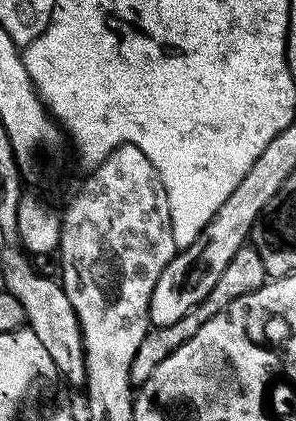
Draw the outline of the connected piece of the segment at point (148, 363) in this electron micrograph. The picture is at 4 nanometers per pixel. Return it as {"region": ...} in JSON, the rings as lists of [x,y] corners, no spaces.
{"region":[[[250,244],[242,246],[236,252],[236,256],[232,256],[228,268],[224,268],[224,276],[220,276],[220,280],[216,280],[216,288],[212,288],[212,292],[208,292],[208,296],[204,296],[204,300],[200,300],[200,304],[196,304],[196,308],[184,312],[184,316],[180,316],[180,320],[176,320],[176,324],[154,326],[144,336],[144,340],[140,340],[140,348],[136,348],[136,360],[132,360],[131,383],[146,382],[148,376],[152,376],[152,372],[156,372],[156,368],[160,368],[160,360],[172,356],[172,352],[176,352],[176,348],[180,348],[180,344],[192,340],[192,336],[196,336],[196,332],[200,332],[200,328],[204,328],[204,324],[208,324],[208,320],[212,320],[212,316],[216,316],[224,308],[228,308],[228,304],[232,304],[232,300],[260,289],[267,278],[266,269],[260,260],[257,249]]]}

